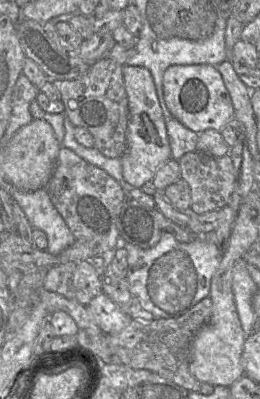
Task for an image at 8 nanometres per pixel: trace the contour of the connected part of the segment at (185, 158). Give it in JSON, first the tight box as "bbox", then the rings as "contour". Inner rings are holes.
{"bbox":[178,151,236,215],"contour":[[[198,151],[184,154],[178,160],[181,179],[186,181],[191,190],[191,205],[189,210],[202,215],[225,207],[236,185],[235,168],[231,157],[213,157]]]}

